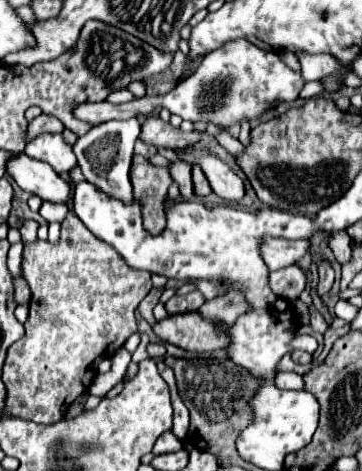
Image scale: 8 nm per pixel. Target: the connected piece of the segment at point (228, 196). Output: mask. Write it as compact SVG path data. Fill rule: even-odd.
M175 151L177 157L185 163L199 165L213 189L213 193L225 201L241 201L245 195L245 187L243 181L217 157L211 155L193 155L193 153L183 153L183 151Z

